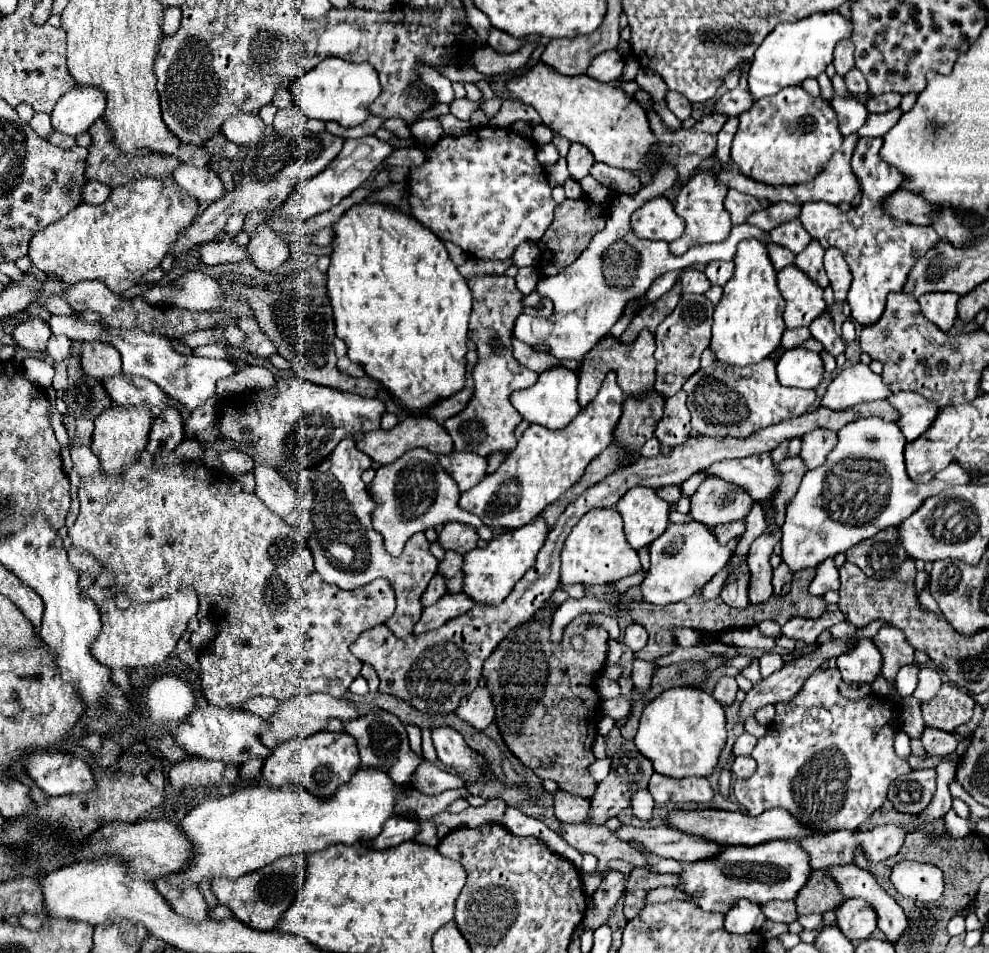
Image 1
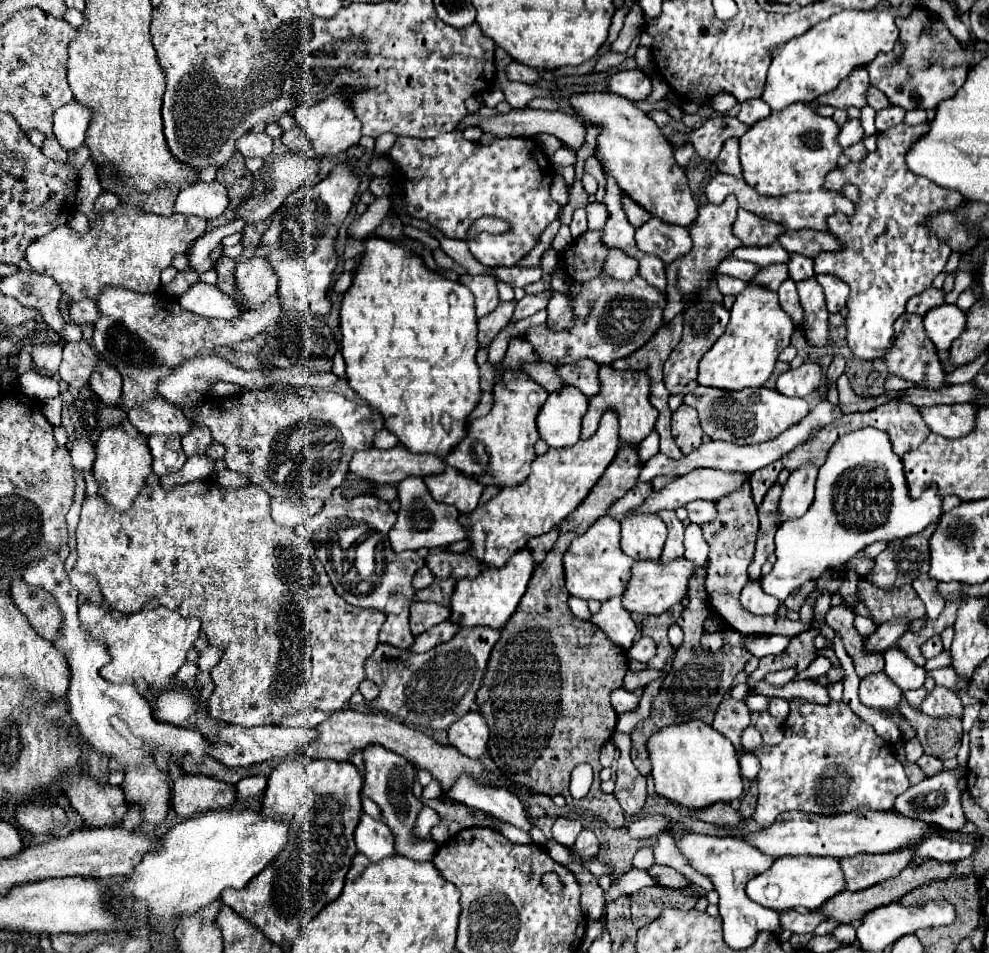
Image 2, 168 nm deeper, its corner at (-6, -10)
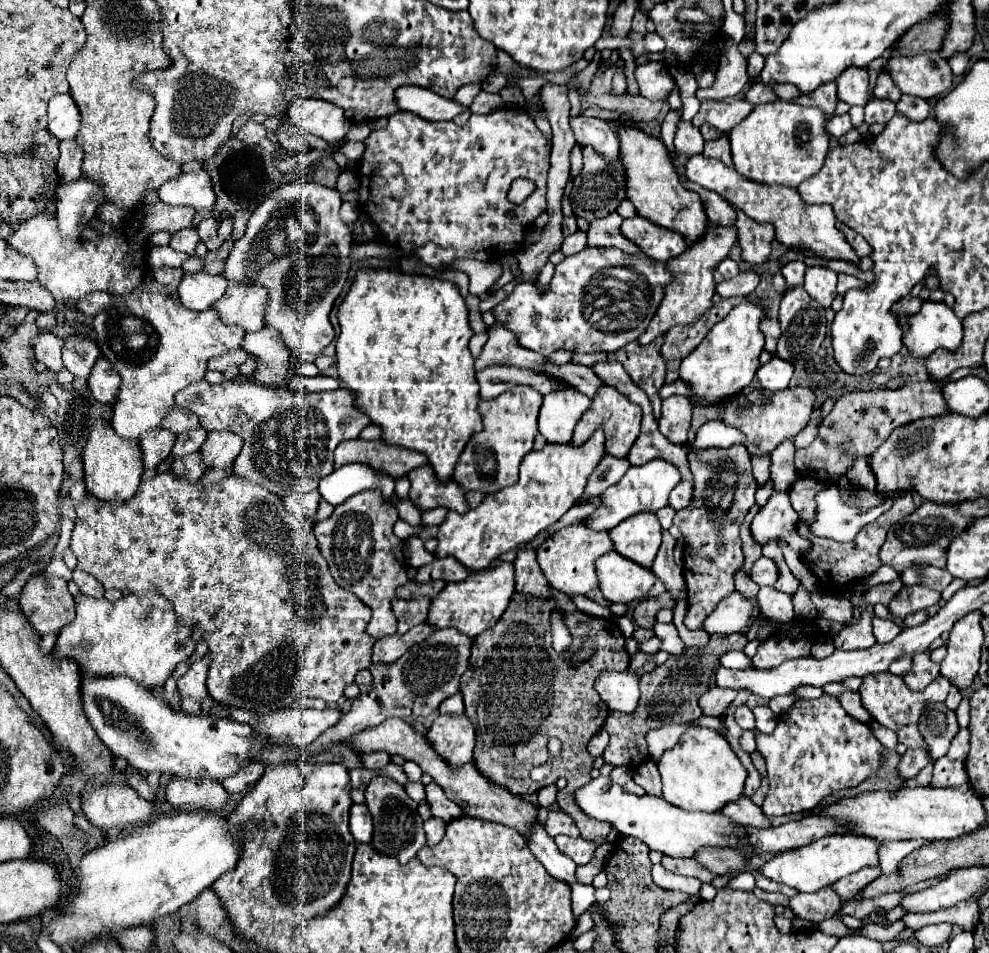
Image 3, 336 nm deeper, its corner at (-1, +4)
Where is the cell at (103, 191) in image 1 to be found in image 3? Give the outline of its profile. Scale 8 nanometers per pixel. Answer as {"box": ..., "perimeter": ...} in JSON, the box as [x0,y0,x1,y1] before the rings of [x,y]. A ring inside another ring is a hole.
{"box":[56,178,105,238],"perimeter":[[[89,178],[65,182],[56,188],[56,218],[65,238],[77,238],[81,226],[95,214],[95,208],[105,202],[103,186]]]}

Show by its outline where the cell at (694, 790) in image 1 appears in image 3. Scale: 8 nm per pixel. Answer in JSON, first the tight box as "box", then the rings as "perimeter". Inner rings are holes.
{"box":[723,796,771,828],"perimeter":[[[741,796],[735,802],[729,802],[723,810],[723,816],[731,818],[739,826],[755,826],[755,828],[769,828],[771,822],[763,816],[761,808],[755,806],[747,796]]]}

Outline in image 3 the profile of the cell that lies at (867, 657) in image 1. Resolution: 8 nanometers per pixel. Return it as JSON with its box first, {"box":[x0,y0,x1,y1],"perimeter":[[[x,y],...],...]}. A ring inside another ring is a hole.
{"box":[859,672,949,748],"perimeter":[[[881,672],[881,674],[871,674],[863,678],[863,684],[859,688],[863,706],[867,708],[867,712],[871,714],[873,720],[877,720],[879,724],[883,724],[885,728],[891,728],[897,732],[899,742],[905,744],[907,748],[927,748],[927,744],[923,742],[923,738],[919,736],[917,730],[917,720],[921,716],[921,710],[927,702],[943,702],[949,694],[949,680],[947,678],[939,678],[935,680],[935,684],[931,684],[931,688],[927,688],[927,692],[911,692],[907,688],[907,684],[903,682],[903,678],[891,674],[891,672]]]}

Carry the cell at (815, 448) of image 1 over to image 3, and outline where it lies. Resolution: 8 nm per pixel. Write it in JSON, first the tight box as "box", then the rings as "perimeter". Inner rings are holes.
{"box":[751,490,811,556],"perimeter":[[[787,490],[773,492],[769,502],[753,518],[751,532],[753,532],[755,540],[761,546],[769,540],[779,540],[781,538],[799,556],[805,556],[807,552],[811,552],[811,542],[803,540],[803,536],[799,536],[795,532],[795,522],[797,520],[799,520],[799,516],[797,516],[797,512],[793,510],[793,506],[789,502]]]}

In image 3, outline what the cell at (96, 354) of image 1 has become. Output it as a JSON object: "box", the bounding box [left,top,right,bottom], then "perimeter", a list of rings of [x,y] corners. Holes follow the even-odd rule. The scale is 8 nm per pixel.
{"box":[89,356,121,404],"perimeter":[[[101,356],[89,374],[89,388],[93,396],[103,404],[113,404],[119,384],[121,384],[121,378],[115,372],[115,366],[105,356]]]}

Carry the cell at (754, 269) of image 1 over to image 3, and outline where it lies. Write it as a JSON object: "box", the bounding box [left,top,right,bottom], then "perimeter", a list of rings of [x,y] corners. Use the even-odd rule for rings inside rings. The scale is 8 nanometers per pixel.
{"box":[679,300,767,404],"perimeter":[[[743,300],[703,338],[703,342],[681,362],[679,376],[691,384],[701,404],[717,404],[725,396],[731,396],[747,388],[759,370],[759,354],[765,346],[765,334],[761,332],[761,320],[767,316],[767,308],[759,302]]]}

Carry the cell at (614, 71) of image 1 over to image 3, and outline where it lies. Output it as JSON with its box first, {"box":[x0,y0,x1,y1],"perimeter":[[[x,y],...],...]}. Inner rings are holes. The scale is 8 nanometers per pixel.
{"box":[635,62,673,100],"perimeter":[[[647,62],[635,68],[635,80],[639,84],[641,96],[649,100],[667,100],[669,92],[673,90],[673,78],[665,70],[661,62]]]}

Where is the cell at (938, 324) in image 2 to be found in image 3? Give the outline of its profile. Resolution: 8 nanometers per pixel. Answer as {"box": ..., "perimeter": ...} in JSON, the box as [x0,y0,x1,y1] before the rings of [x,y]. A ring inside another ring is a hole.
{"box":[903,302,963,356],"perimeter":[[[923,302],[921,310],[909,316],[909,332],[903,336],[909,352],[919,356],[929,356],[937,348],[959,348],[963,338],[961,320],[955,316],[953,308],[945,302]]]}

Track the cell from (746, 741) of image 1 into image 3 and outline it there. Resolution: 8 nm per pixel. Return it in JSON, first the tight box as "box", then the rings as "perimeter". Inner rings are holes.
{"box":[735,706,755,730],"perimeter":[[[747,706],[737,708],[735,720],[737,720],[737,724],[739,724],[743,730],[753,730],[753,728],[755,728],[755,716],[753,716],[753,712],[751,712]]]}

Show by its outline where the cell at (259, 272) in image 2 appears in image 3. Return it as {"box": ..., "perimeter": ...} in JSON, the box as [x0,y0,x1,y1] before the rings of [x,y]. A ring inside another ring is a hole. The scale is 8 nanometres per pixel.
{"box":[213,280,267,332],"perimeter":[[[229,280],[223,300],[219,300],[219,304],[215,304],[213,308],[219,312],[225,324],[239,324],[247,332],[255,332],[265,326],[267,306],[267,288]]]}

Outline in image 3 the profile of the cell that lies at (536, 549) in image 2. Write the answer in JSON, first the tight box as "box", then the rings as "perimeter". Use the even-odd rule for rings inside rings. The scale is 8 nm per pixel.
{"box":[515,544,549,596],"perimeter":[[[521,544],[515,558],[515,588],[517,592],[531,596],[549,596],[549,584],[539,568],[535,548],[529,544]]]}

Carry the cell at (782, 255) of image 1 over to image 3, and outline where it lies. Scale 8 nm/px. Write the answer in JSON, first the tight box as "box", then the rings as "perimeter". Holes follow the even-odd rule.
{"box":[717,270,759,298],"perimeter":[[[755,270],[739,272],[735,278],[717,284],[717,294],[721,298],[733,298],[733,296],[747,296],[751,294],[759,284],[759,274]]]}

